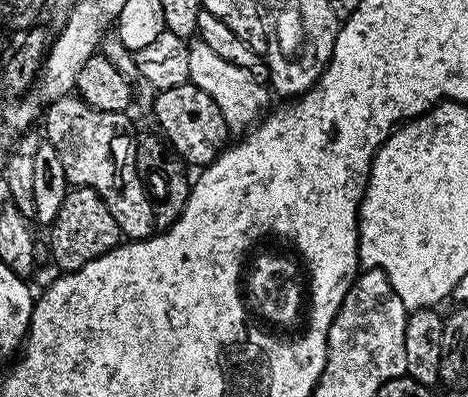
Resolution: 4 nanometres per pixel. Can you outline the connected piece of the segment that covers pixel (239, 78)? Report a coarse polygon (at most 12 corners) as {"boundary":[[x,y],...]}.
{"boundary":[[189,44],[189,82],[218,103],[229,134],[269,112],[269,86]]}

